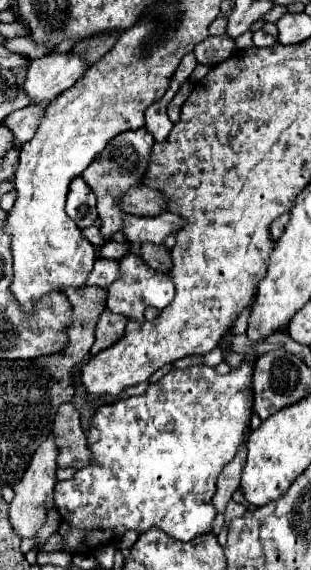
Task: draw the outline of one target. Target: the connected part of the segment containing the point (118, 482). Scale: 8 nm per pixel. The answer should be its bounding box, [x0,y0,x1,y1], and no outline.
[55,353,259,553]

